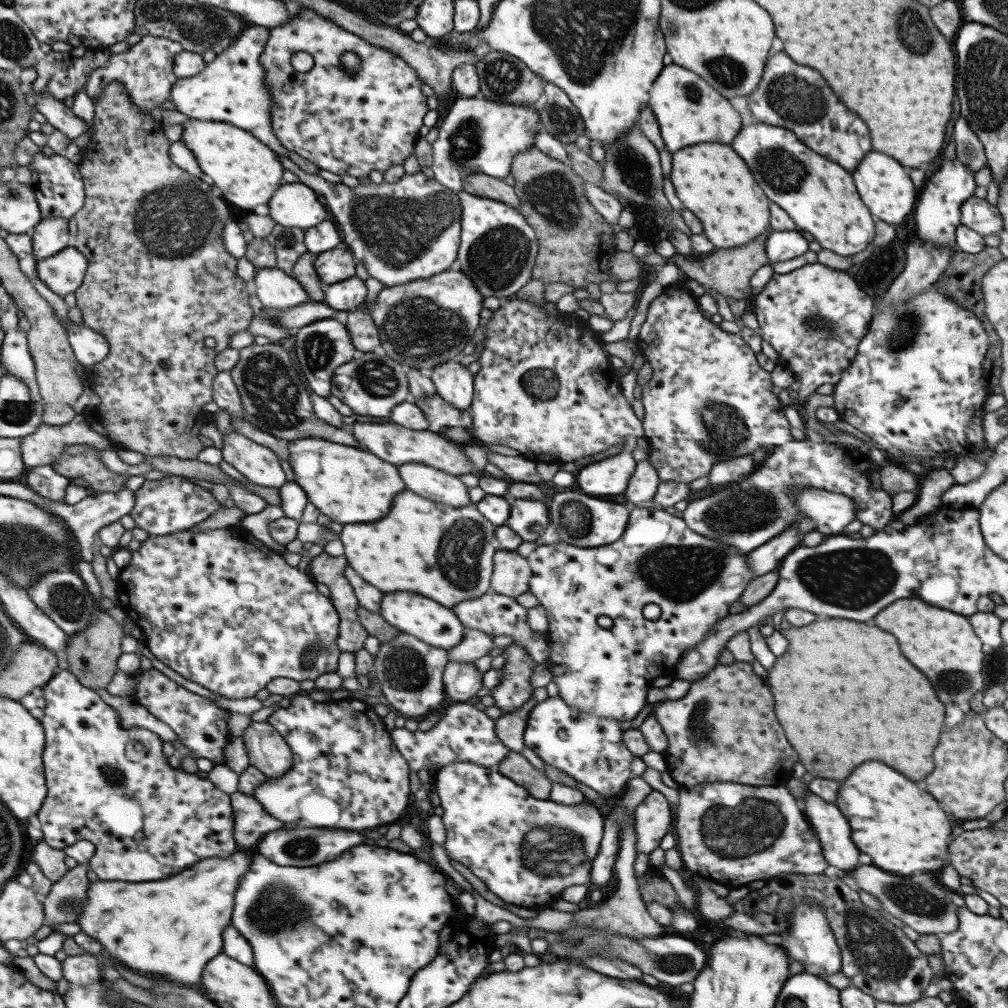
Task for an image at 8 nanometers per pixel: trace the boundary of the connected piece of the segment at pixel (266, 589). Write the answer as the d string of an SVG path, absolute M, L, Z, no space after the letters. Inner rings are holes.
M213 528L209 531L199 531L191 533L189 530L174 533L165 536L148 536L141 542L141 546L130 552L131 558L125 567L119 570L119 575L116 578L116 594L119 604L118 615L127 616L135 625L137 634L141 636L144 645L153 657L161 664L171 668L173 672L177 672L179 676L196 682L199 686L217 692L228 699L251 698L255 692L259 692L261 688L273 678L290 678L297 682L301 680L315 680L316 676L325 673L335 673L338 663L340 651L335 646L335 639L338 633L338 614L331 604L328 597L319 594L307 573L301 574L296 567L287 565L280 554L277 554L267 546L264 546L259 540L256 540L249 533L240 529L234 528ZM309 646L314 646L317 649L313 661L310 666L303 667L301 665L301 657L309 650Z

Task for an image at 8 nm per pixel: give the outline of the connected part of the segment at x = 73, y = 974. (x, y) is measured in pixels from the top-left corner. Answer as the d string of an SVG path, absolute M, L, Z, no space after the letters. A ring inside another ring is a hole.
M67 955L61 962L62 977L69 983L85 986L101 980L101 963L93 955Z

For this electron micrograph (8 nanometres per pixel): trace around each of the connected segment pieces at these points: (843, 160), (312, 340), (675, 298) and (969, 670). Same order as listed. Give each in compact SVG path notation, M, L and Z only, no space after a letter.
M779 52L769 56L763 68L765 72L759 79L759 86L746 96L751 114L761 123L790 130L807 148L847 172L853 172L871 150L867 126L837 100L815 70L793 64L787 54Z
M333 318L316 320L307 326L294 330L295 365L300 368L307 386L313 394L327 396L330 393L330 380L336 366L347 362L356 351L351 344L347 329Z
M678 279L676 283L665 287L661 294L649 303L647 315L640 325L641 327L636 336L636 348L637 352L643 356L645 361L649 362L652 368L651 378L645 385L640 386L640 400L644 408L641 424L644 430L643 436L648 443L647 459L649 462L651 462L651 460L653 460L653 462L663 462L663 466L652 466L660 481L675 479L677 482L690 483L692 479L706 476L716 462L723 462L729 460L729 458L735 458L735 456L751 454L751 452L755 452L755 450L759 450L759 448L763 448L765 454L768 454L775 446L781 446L793 438L789 433L789 423L787 423L783 415L783 405L779 403L779 399L777 399L776 395L771 392L773 385L769 379L769 373L758 365L756 354L749 349L748 345L743 343L739 333L727 333L709 319L704 318L701 310L699 310L699 307L695 304L694 296L689 292L687 287L685 287L685 283L686 281L681 283Z
M897 600L891 606L879 610L873 618L875 626L893 634L899 642L903 656L925 674L931 682L941 704L957 704L963 712L967 712L967 702L973 694L984 692L987 688L981 677L981 663L985 658L981 652L981 642L969 626L967 618L961 614L953 614L949 610L939 610L935 606L927 606L919 600Z

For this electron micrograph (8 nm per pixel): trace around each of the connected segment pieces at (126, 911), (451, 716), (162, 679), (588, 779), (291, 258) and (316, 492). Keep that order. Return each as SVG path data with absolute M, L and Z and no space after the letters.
M237 849L231 856L224 858L205 858L197 862L193 868L187 868L171 878L143 882L143 884L127 884L121 881L104 881L97 879L88 882L86 899L80 908L76 923L80 931L95 938L102 946L102 953L111 960L127 966L137 972L159 974L167 980L179 984L197 984L207 960L211 960L221 950L221 930L229 924L231 906L233 906L233 890L243 872L247 872L251 852Z
M473 701L453 703L445 708L445 714L428 731L409 732L405 728L393 728L392 743L406 760L408 769L417 772L421 768L434 772L452 762L471 762L485 768L495 767L507 754L507 748L495 734L494 721L487 718L483 711L477 710Z
M153 667L136 673L134 688L134 701L146 708L157 720L167 724L175 733L177 742L189 748L194 758L207 758L213 765L223 764L224 746L230 739L227 731L227 719L230 716L228 711L209 698L187 691Z
M557 695L531 704L522 733L522 748L532 750L544 764L589 786L609 803L623 793L632 777L630 766L634 755L623 744L620 721L578 711Z
M275 223L271 232L265 237L273 247L276 263L275 267L285 274L292 274L292 266L301 254L306 251L303 242L304 231L296 228L287 228Z
M303 438L287 444L287 450L292 481L303 489L307 500L321 515L342 526L383 518L391 506L393 494L405 488L395 466L351 446L323 442L319 438Z

